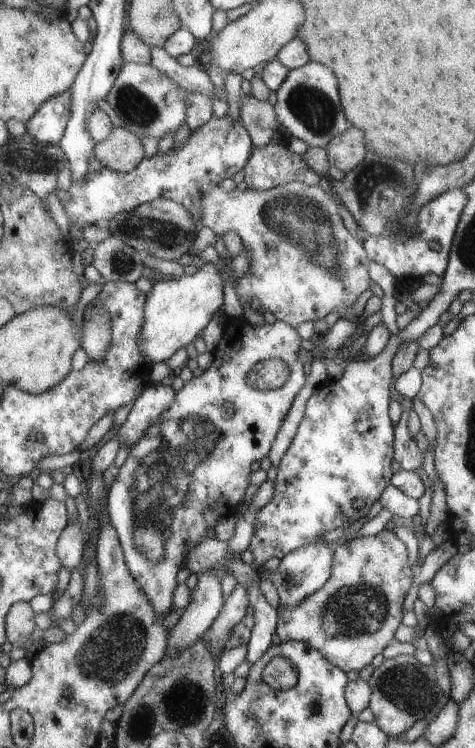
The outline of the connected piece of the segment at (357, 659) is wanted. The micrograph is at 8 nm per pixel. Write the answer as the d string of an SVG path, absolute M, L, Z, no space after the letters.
M386 529L374 536L358 536L334 550L334 568L326 584L297 606L281 604L276 633L281 642L310 644L344 671L363 670L381 654L402 624L402 602L412 586L406 544Z

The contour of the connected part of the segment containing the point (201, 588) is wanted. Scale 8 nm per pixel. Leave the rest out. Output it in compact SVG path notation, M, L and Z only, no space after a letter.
M214 568L198 576L198 585L191 590L191 600L171 630L166 656L178 654L178 650L192 646L213 626L226 598L219 580L220 570Z

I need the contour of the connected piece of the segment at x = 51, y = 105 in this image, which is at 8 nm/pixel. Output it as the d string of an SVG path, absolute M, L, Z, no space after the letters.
M64 90L63 94L56 94L28 121L28 137L42 144L59 144L64 137L67 122L71 118L72 94Z

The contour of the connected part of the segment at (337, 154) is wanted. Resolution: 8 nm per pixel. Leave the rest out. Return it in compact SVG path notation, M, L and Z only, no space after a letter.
M351 126L351 129L344 130L343 134L328 142L325 147L328 163L330 166L348 173L356 169L360 162L367 157L366 132L358 130L358 127Z

